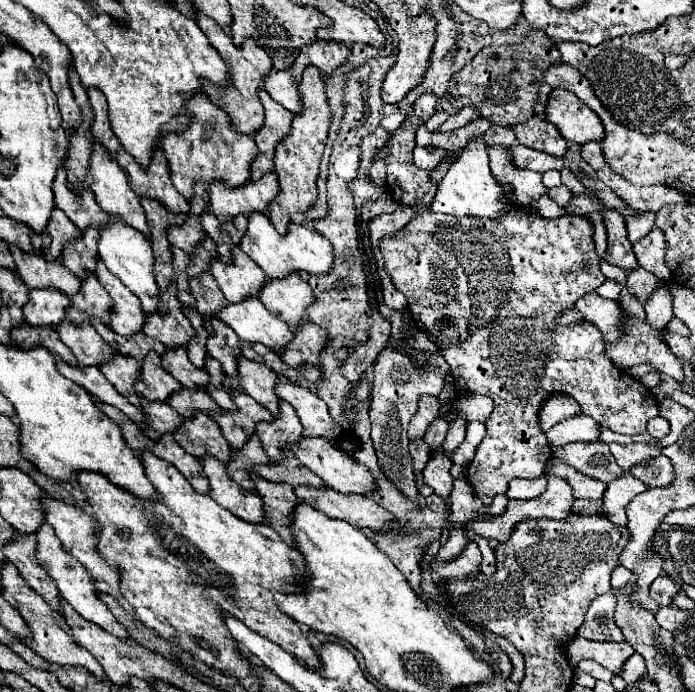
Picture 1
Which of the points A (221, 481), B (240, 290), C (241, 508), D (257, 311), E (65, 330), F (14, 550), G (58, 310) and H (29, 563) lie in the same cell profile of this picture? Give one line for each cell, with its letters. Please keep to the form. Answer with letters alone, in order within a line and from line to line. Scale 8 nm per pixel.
A C
B
D
E
F H
G

